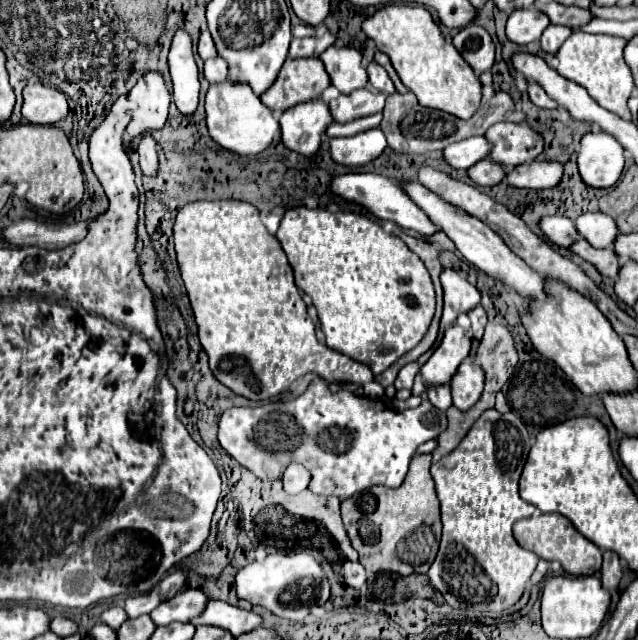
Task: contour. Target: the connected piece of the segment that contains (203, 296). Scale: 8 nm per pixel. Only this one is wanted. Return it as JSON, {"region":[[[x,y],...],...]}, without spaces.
{"region":[[[232,199],[188,203],[176,215],[174,245],[180,275],[198,323],[198,339],[208,353],[214,377],[228,389],[246,399],[264,401],[284,393],[298,377],[314,373],[328,383],[366,385],[368,397],[382,395],[382,387],[376,383],[366,365],[332,351],[316,339],[314,323],[308,317],[306,303],[294,283],[294,271],[286,259],[286,253],[278,239],[266,231],[254,205]]]}

